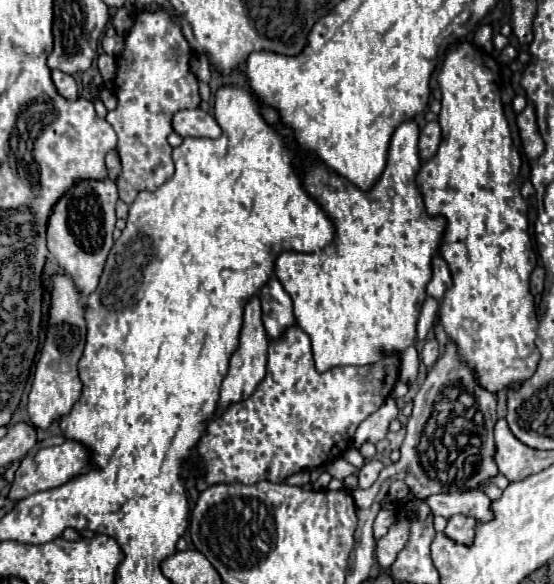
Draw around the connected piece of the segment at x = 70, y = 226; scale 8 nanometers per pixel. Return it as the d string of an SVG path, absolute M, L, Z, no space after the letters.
M111 178L103 180L81 180L75 182L65 196L53 206L53 214L47 222L47 248L59 262L59 266L73 276L77 288L89 296L101 278L107 254L113 246L113 228L115 228L115 204L119 200L117 184Z

